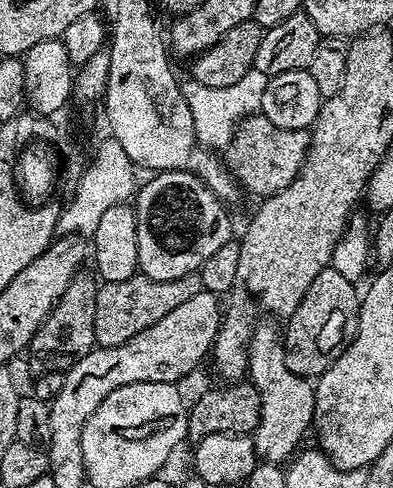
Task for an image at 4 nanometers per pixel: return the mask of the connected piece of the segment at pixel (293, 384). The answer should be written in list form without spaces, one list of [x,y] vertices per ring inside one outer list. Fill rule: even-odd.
[[[272,319],[259,320],[248,344],[248,377],[259,393],[260,405],[259,423],[252,438],[257,456],[269,464],[281,464],[289,460],[315,420],[315,388],[307,378],[294,375],[286,366],[283,328],[277,325]]]

